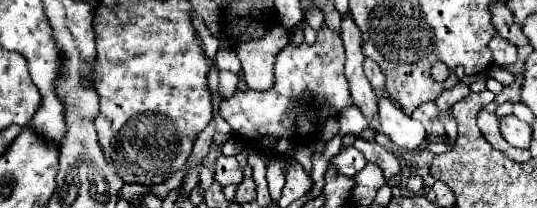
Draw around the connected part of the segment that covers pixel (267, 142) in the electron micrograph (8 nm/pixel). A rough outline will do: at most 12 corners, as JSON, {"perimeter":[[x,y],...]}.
{"perimeter":[[339,33],[275,55],[269,91],[219,115],[249,149],[291,159],[353,105]]}

